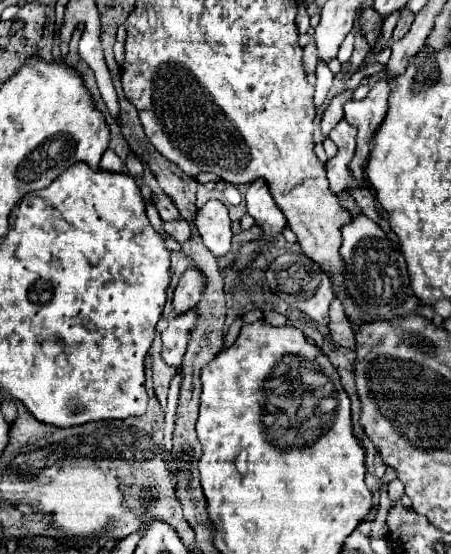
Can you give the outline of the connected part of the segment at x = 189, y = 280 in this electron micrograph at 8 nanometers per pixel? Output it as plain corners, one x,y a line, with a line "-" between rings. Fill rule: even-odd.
184,272
176,290
174,290
174,314
184,314
188,310
192,310
200,300
200,276
196,276
196,272

